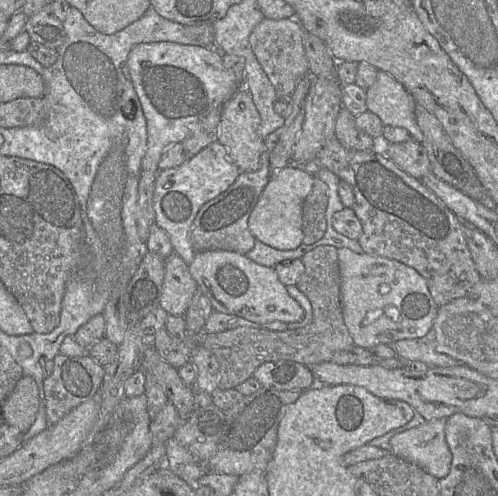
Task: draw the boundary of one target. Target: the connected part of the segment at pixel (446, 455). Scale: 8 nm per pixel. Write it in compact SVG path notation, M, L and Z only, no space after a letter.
M447 418L433 419L392 437L392 453L441 479L449 474L452 453L446 442Z

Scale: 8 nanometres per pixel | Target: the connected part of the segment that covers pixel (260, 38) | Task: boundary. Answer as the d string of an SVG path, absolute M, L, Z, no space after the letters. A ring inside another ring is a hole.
M264 18L252 30L249 44L262 69L276 90L278 98L288 99L301 78L309 74L304 51L304 29L295 18Z

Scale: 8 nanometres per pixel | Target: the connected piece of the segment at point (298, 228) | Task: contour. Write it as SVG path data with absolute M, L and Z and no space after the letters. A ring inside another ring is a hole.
M292 166L272 175L249 216L249 229L256 239L278 250L293 250L302 244L303 203L312 190L313 177Z

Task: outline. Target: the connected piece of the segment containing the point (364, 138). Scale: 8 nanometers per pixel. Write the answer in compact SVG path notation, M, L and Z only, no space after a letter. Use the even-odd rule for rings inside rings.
M343 107L336 119L335 139L352 150L374 151L378 147L378 141L359 129L355 124L355 116Z

